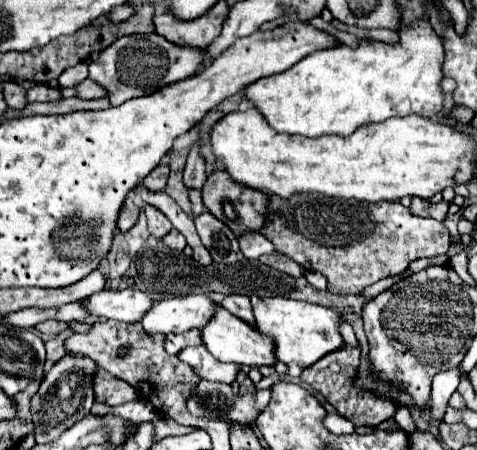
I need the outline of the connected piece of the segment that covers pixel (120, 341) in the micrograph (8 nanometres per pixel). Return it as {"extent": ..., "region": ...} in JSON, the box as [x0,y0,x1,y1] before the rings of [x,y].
{"extent":[65,322,213,428],"region":[[[95,322],[93,330],[87,334],[73,334],[65,340],[65,350],[79,354],[79,356],[89,356],[97,362],[97,366],[101,366],[103,370],[109,370],[113,376],[129,382],[137,392],[143,392],[145,382],[157,392],[157,412],[159,414],[167,414],[173,420],[177,420],[183,426],[189,426],[189,418],[191,418],[191,426],[197,428],[211,428],[213,422],[211,420],[203,420],[203,418],[193,418],[187,410],[185,410],[185,400],[191,392],[191,388],[199,382],[199,376],[185,366],[183,362],[177,360],[177,356],[169,356],[163,348],[163,334],[155,334],[149,336],[143,332],[143,328],[139,324],[125,324],[125,322]]]}

